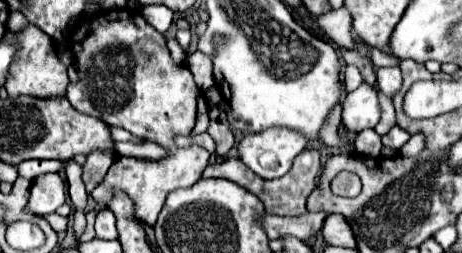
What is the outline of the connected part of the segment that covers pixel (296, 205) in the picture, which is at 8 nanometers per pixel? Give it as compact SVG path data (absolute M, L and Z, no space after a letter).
M305 148L305 152L301 152L295 158L291 170L285 176L275 178L275 180L263 180L253 170L249 170L239 158L229 158L225 162L215 162L215 164L209 164L203 170L203 178L227 178L227 180L233 180L233 182L241 184L243 188L253 192L265 204L265 210L269 214L277 214L277 216L299 216L299 214L305 214L307 212L305 202L307 202L309 194L315 190L319 174L321 174L321 162L319 162L319 152L315 148Z

